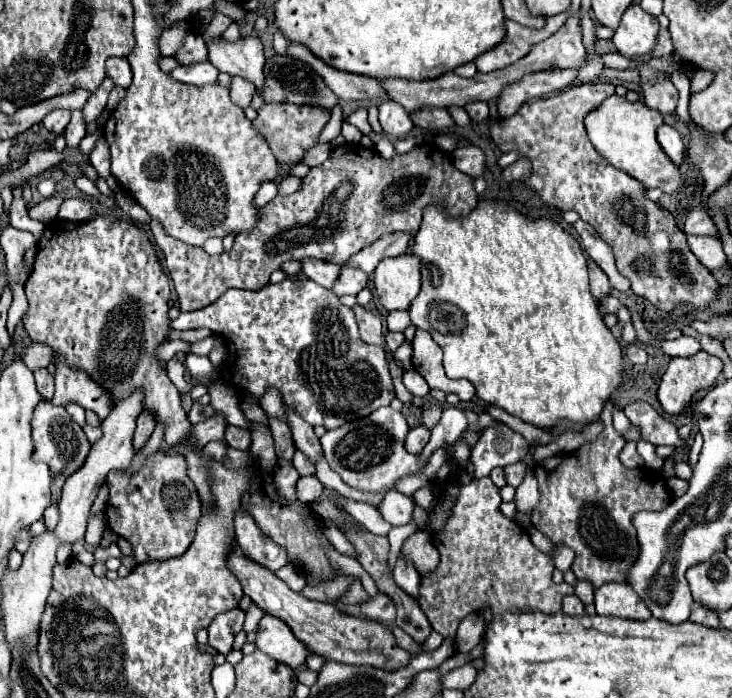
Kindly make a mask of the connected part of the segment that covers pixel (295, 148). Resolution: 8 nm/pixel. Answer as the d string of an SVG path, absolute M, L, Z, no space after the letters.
M264 104L258 110L258 118L252 122L258 132L268 140L272 154L278 162L284 164L296 164L308 148L312 148L318 142L318 134L330 120L330 110L324 110L320 106L304 106L304 104Z

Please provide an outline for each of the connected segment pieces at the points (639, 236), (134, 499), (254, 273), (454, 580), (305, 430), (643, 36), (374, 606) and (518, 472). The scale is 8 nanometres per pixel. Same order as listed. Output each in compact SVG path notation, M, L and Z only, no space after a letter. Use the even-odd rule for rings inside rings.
M588 82L570 86L550 98L530 100L516 114L488 122L492 140L502 152L518 150L530 158L534 172L526 186L536 190L542 202L564 212L576 210L584 222L600 232L600 238L612 246L616 266L630 280L634 294L648 298L660 312L670 312L680 302L704 308L716 294L716 280L690 252L684 232L664 208L646 198L646 188L610 166L586 134L584 118L612 94L614 84ZM630 210L638 216L638 222L628 220Z
M156 452L146 458L144 466L134 476L112 470L108 474L108 486L108 528L132 544L136 564L176 558L188 550L200 520L200 496L194 482L188 478L184 456Z
M346 142L334 148L322 166L310 168L298 192L274 198L262 206L252 232L238 234L230 252L208 256L202 248L168 236L156 218L150 224L156 244L166 256L170 278L180 298L180 310L190 312L212 304L228 288L260 290L268 284L270 274L286 260L320 258L344 264L348 256L384 234L418 232L424 206L436 204L438 200L446 204L450 216L462 216L476 206L478 194L472 178L458 172L450 154L436 144L424 142L408 154L386 160L362 144Z
M490 478L472 480L460 486L460 496L448 524L442 532L434 534L440 564L430 578L422 578L418 602L432 628L444 638L454 636L460 620L470 612L478 612L484 604L488 604L494 614L510 610L556 614L562 608L562 598L574 592L566 582L554 584L552 560L532 544L522 526L500 514L500 502L500 490Z
M284 406L284 412L286 412L286 420L288 420L288 426L292 430L292 438L294 438L294 444L298 450L302 450L312 462L318 460L320 456L320 440L318 436L314 434L314 426L308 424L302 416L296 414L296 410Z
M632 4L622 16L620 26L616 28L616 34L612 38L616 52L626 58L638 58L646 56L654 50L658 40L660 24L656 16L642 10L642 6Z
M378 594L376 598L370 598L366 604L360 604L360 614L372 620L384 620L384 622L394 622L396 618L396 604L388 600L386 594Z
M516 462L516 464L510 464L510 466L504 468L506 482L508 482L510 486L514 486L514 488L518 488L518 486L522 484L526 472L528 472L528 464L526 464L526 462Z

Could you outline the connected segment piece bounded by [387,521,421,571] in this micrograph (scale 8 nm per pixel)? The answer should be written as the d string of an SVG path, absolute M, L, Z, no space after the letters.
M413 521L403 526L392 527L387 535L390 542L390 552L388 556L388 566L390 570L393 571L404 541L418 530L421 530L421 528Z

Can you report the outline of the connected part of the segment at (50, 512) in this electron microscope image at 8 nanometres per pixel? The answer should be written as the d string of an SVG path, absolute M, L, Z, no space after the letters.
M50 504L50 506L46 508L46 512L44 512L44 524L46 524L46 528L54 528L54 526L58 524L58 520L60 520L58 506L56 506L56 504Z

